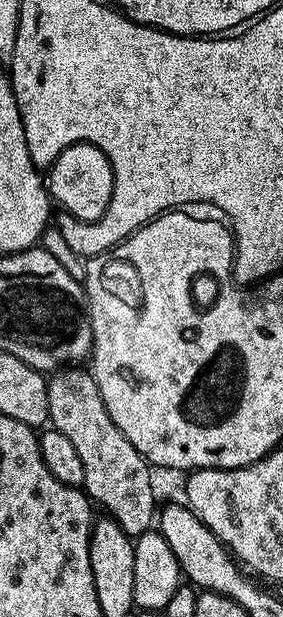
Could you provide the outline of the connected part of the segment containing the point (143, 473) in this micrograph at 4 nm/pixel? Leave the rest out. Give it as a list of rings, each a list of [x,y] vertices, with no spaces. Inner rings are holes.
[[[65,366],[51,373],[47,377],[47,381],[48,397],[50,398],[48,418],[51,427],[55,431],[66,434],[66,438],[70,438],[74,450],[78,450],[78,458],[82,458],[82,470],[84,471],[83,491],[99,507],[101,504],[108,511],[105,513],[114,522],[118,522],[126,530],[128,536],[135,538],[149,531],[158,512],[156,492],[152,489],[153,469],[148,461],[142,458],[142,454],[138,454],[138,450],[134,450],[134,446],[130,446],[130,442],[122,434],[122,430],[118,426],[114,426],[114,420],[107,413],[106,403],[102,402],[98,382],[92,376],[91,371],[84,366]]]

